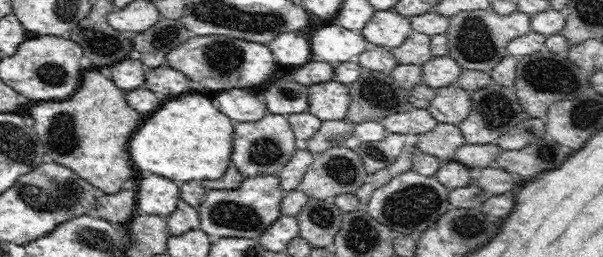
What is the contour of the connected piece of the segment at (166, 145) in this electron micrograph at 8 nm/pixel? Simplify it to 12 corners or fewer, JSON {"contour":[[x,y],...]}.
{"contour":[[204,95],[158,109],[130,139],[142,171],[220,179],[232,123]]}

